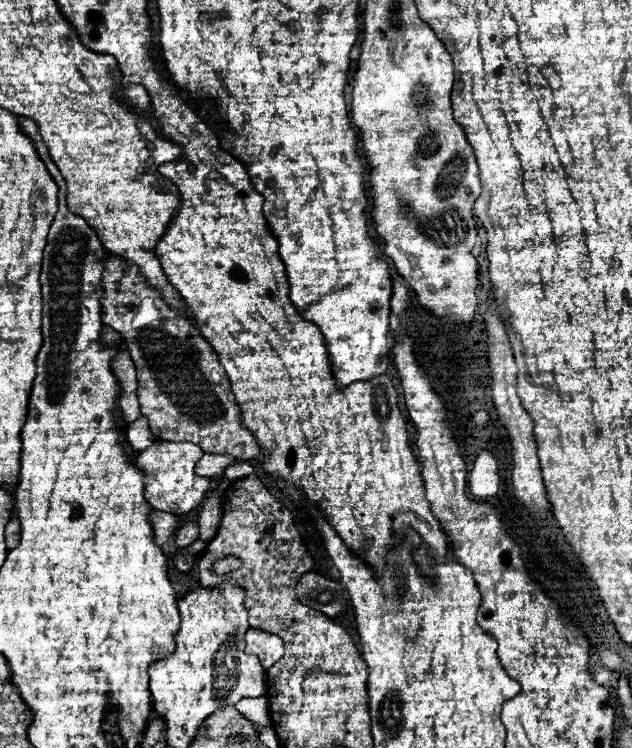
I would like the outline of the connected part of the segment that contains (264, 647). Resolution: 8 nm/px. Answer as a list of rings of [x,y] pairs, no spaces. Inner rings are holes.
[[[253,628],[247,630],[245,642],[247,642],[245,650],[249,654],[255,654],[265,670],[271,668],[283,656],[283,650],[285,650],[279,636],[265,634],[265,632],[259,632],[259,630],[253,630]]]

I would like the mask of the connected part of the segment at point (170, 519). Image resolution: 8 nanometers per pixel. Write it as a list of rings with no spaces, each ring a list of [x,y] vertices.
[[[151,510],[149,522],[151,522],[151,526],[153,526],[155,542],[157,542],[159,546],[163,546],[163,544],[173,536],[173,532],[175,532],[175,528],[177,528],[177,524],[179,524],[179,518],[175,518],[175,514]]]

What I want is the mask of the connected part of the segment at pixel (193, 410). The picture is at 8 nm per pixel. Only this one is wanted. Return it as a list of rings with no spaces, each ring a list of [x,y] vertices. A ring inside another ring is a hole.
[[[107,256],[101,288],[103,324],[109,324],[121,334],[133,358],[141,414],[147,418],[153,436],[157,440],[193,442],[205,454],[229,454],[235,460],[257,458],[257,440],[241,426],[241,412],[235,404],[229,378],[215,350],[191,320],[175,312],[147,284],[139,268],[125,258]]]

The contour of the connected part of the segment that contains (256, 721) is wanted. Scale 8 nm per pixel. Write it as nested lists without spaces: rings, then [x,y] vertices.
[[[261,696],[261,698],[243,698],[241,702],[235,704],[237,712],[247,718],[255,732],[261,732],[263,728],[269,728],[271,726],[271,718],[269,718],[269,704],[267,704],[267,698]]]

